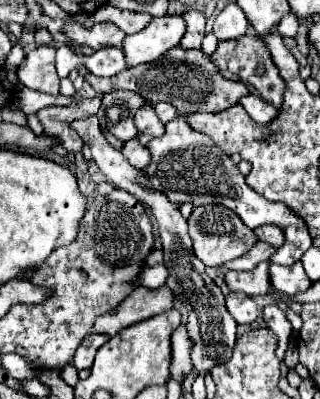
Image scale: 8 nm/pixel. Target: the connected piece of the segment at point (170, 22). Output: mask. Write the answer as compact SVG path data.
M162 16L154 18L142 32L130 34L124 38L122 50L126 56L126 66L138 66L152 60L158 60L164 52L178 46L186 32L182 16Z

